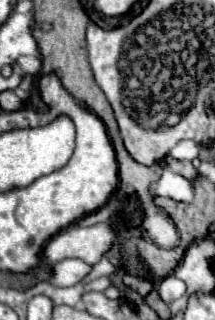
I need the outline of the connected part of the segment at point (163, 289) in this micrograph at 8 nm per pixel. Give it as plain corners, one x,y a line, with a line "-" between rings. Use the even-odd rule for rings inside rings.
168,275
166,279
162,279
162,283
158,285
158,293
166,303
172,303
174,299
180,299
186,293
186,285
182,281
178,281
178,277

